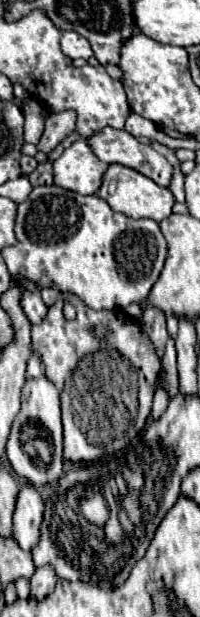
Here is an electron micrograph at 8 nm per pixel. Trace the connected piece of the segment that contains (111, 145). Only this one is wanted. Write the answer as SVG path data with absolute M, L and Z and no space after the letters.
M101 128L87 138L93 154L105 164L123 164L135 168L137 172L149 176L159 186L169 186L173 176L173 166L161 156L153 146L137 140L125 130Z

